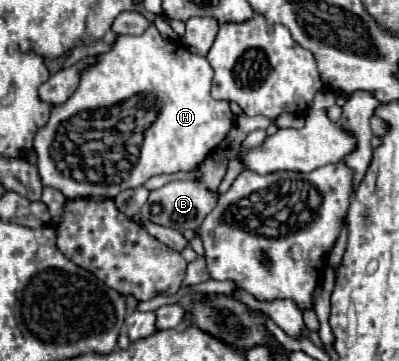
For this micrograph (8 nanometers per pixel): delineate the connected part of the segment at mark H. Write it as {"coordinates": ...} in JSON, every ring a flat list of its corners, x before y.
{"coordinates":[[154,25,142,35,118,37,112,51,102,53,98,63,82,73,82,81,72,97,54,107,50,121,38,131,34,141,42,183,70,199,84,195,116,197,124,189,144,185,154,175,200,167,226,139,234,123,230,105,210,95,212,77,214,71,206,57,186,51,182,43,166,41]]}

